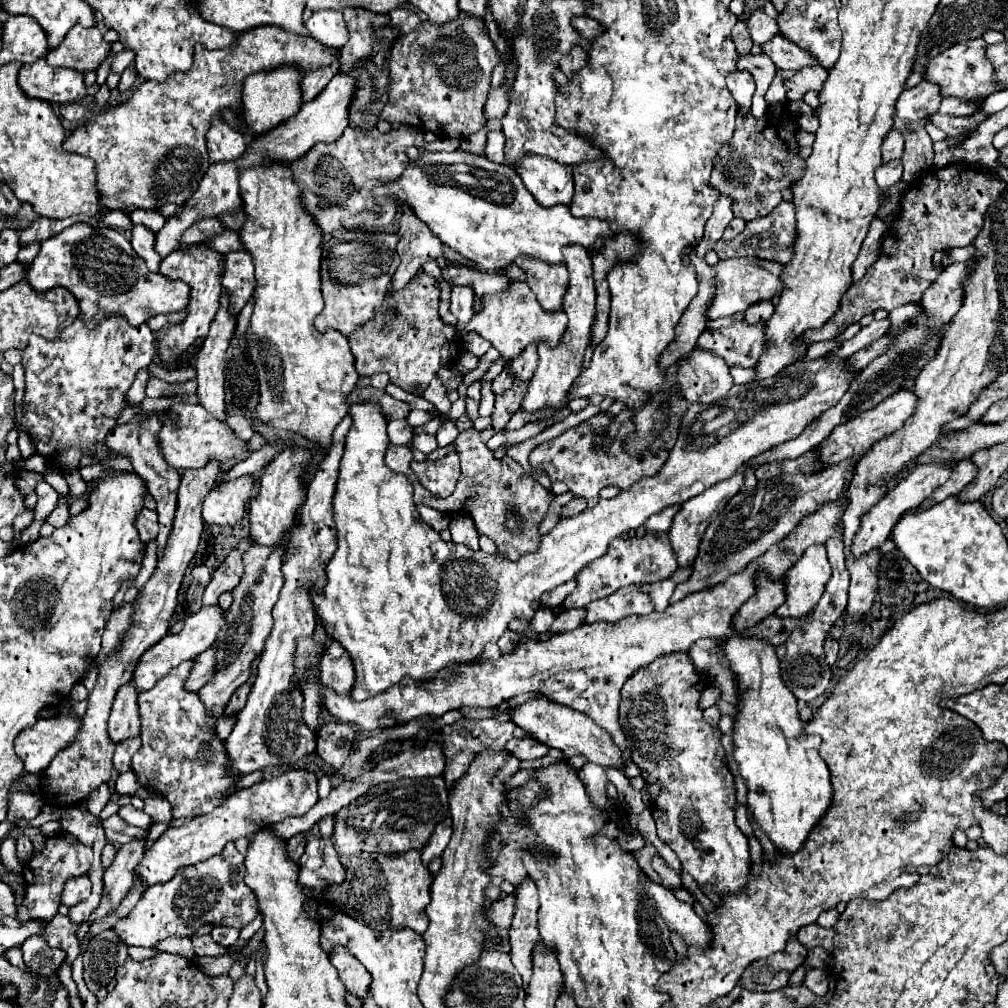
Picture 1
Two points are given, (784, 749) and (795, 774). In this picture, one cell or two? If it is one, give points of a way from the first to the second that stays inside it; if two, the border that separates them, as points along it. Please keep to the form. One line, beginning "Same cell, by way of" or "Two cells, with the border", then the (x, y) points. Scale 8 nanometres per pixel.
Same cell, by way of (785, 756)

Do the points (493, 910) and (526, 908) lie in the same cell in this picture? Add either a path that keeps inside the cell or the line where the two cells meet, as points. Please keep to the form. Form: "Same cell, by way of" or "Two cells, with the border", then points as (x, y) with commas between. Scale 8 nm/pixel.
Two cells, with the border (507, 932), (507, 930), (511, 927), (513, 914), (516, 912), (516, 900), (515, 897), (512, 895)

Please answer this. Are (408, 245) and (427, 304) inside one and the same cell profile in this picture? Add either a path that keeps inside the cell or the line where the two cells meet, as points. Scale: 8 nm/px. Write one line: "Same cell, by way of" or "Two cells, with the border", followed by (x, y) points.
Two cells, with the border (390, 289), (400, 290), (401, 288), (404, 288), (413, 279), (413, 276), (418, 275), (418, 273), (421, 273), (422, 271)

